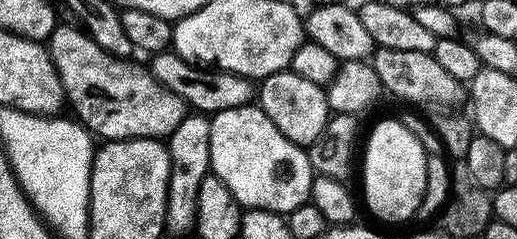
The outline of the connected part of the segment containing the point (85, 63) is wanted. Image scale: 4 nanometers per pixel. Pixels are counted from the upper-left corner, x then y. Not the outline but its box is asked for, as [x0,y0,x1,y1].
[46,25,186,140]

